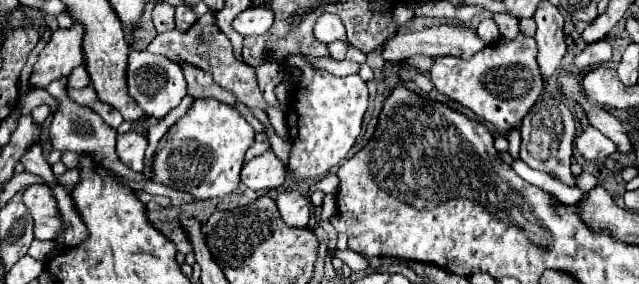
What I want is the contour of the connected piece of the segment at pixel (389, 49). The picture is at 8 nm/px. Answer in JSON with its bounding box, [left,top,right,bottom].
[381,24,485,62]

